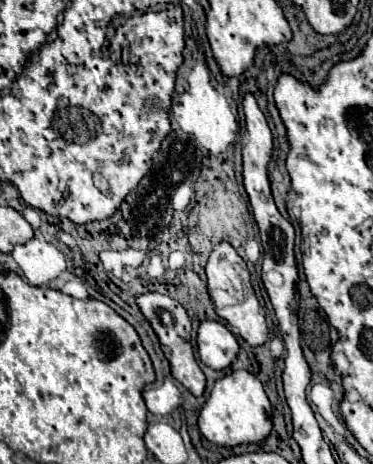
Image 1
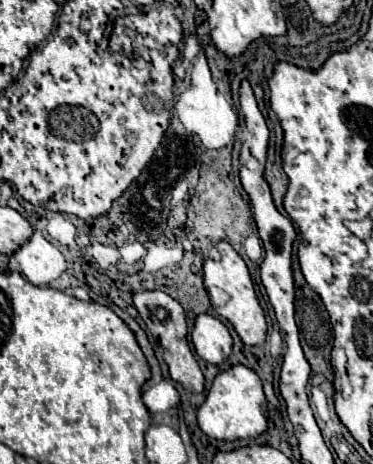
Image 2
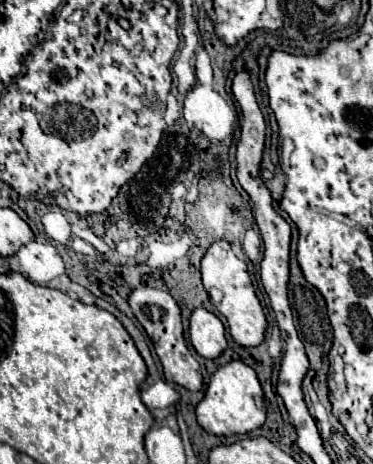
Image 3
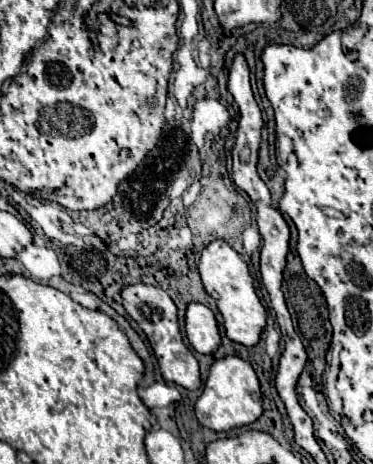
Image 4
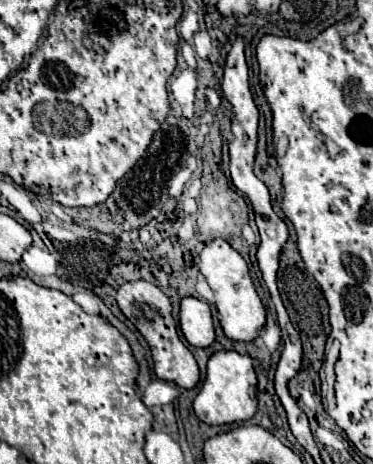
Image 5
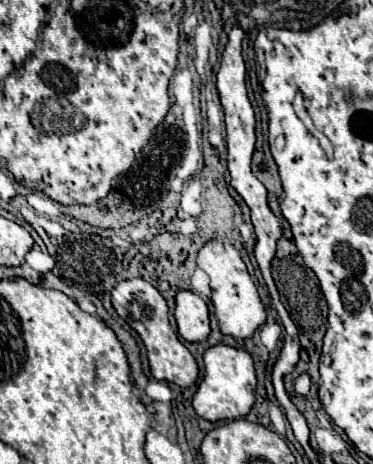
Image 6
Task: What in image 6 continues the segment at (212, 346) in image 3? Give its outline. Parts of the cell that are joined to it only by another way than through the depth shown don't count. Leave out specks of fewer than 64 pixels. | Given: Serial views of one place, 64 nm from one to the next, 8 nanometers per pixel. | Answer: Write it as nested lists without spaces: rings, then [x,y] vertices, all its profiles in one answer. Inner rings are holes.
[[[180,290],[176,294],[174,318],[178,324],[180,336],[188,342],[202,342],[210,334],[208,306],[198,294],[190,290]]]

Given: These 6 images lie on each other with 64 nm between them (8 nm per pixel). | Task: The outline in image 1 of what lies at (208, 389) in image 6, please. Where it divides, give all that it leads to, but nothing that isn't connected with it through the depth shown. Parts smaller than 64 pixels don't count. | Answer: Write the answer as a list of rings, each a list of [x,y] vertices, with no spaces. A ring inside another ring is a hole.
[[[234,370],[214,382],[214,388],[198,416],[200,432],[214,444],[238,446],[264,440],[272,430],[272,406],[262,382],[248,370]]]

